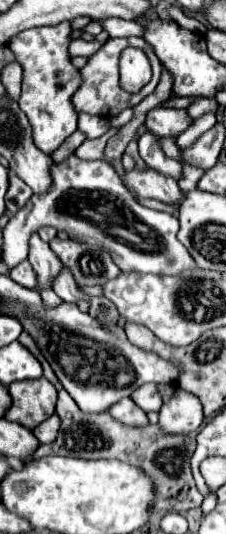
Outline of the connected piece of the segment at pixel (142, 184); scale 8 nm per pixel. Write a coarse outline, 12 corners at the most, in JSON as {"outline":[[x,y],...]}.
{"outline":[[156,169],[124,173],[136,199],[178,203],[178,181]]}

